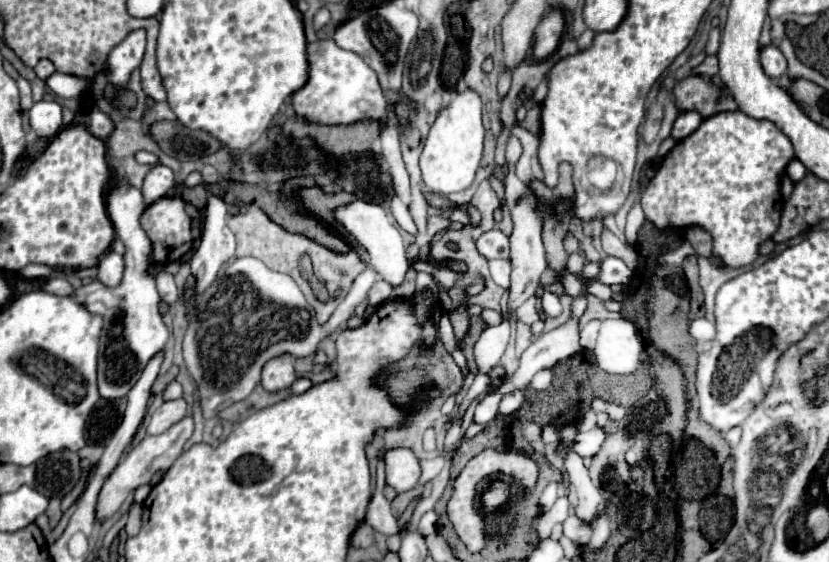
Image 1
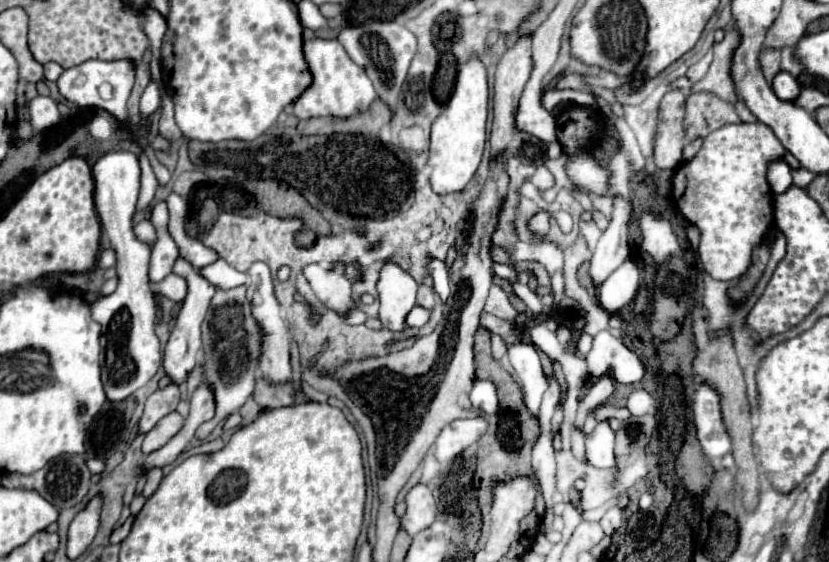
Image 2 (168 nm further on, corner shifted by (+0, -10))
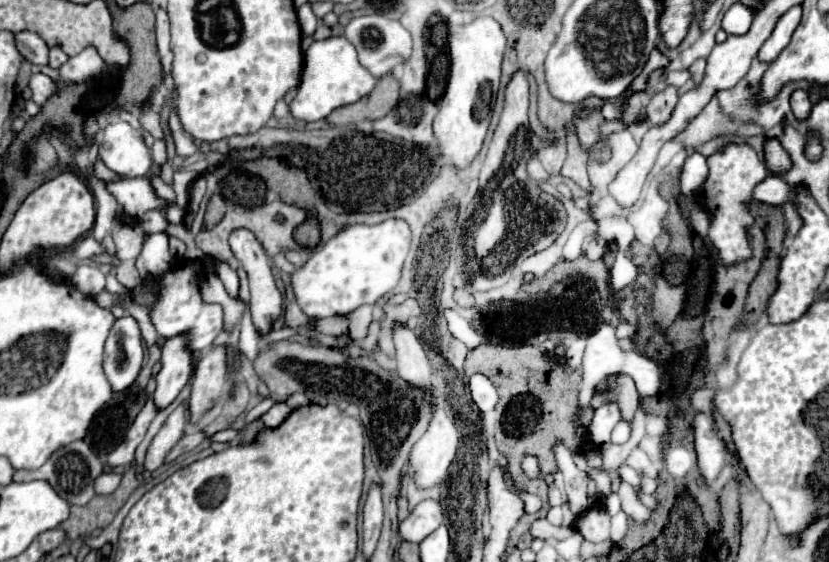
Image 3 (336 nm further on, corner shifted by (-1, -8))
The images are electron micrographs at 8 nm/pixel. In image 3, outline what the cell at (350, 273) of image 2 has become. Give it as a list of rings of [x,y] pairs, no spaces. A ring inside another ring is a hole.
[[[387,219],[379,225],[351,225],[331,241],[312,250],[309,261],[291,275],[301,309],[311,317],[331,317],[387,295],[401,277],[401,267],[411,247],[411,231],[403,219]]]

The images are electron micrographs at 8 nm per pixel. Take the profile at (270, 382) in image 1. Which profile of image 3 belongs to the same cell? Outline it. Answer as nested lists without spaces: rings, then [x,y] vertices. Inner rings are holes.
[[[237,229],[231,233],[229,237],[229,243],[231,243],[231,249],[235,253],[235,257],[241,261],[243,269],[247,271],[249,275],[249,289],[251,289],[251,301],[249,301],[249,309],[251,309],[251,317],[253,317],[253,325],[257,329],[257,333],[261,337],[265,337],[271,329],[273,329],[273,323],[281,317],[283,313],[283,295],[281,291],[277,289],[275,285],[275,277],[273,277],[273,271],[271,271],[271,263],[269,263],[269,257],[267,253],[263,251],[263,247],[259,245],[259,241],[255,239],[255,235],[247,229]]]

